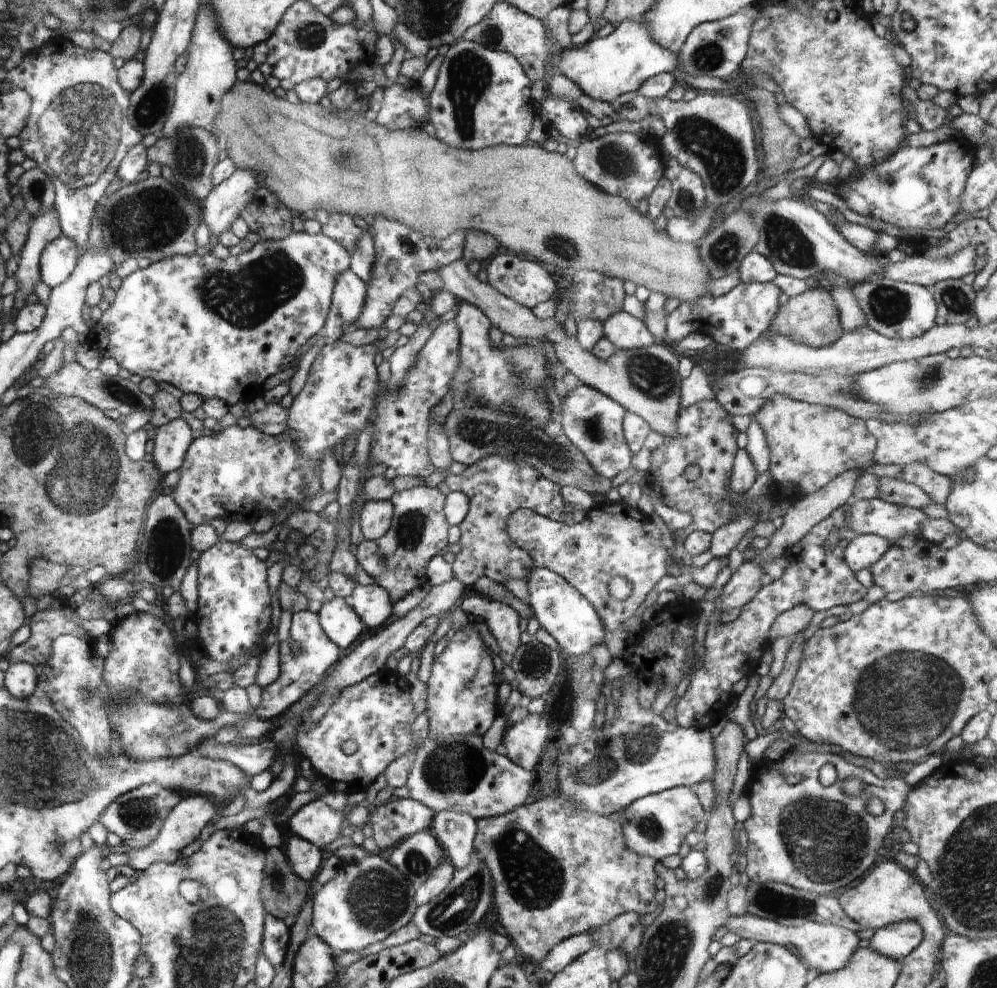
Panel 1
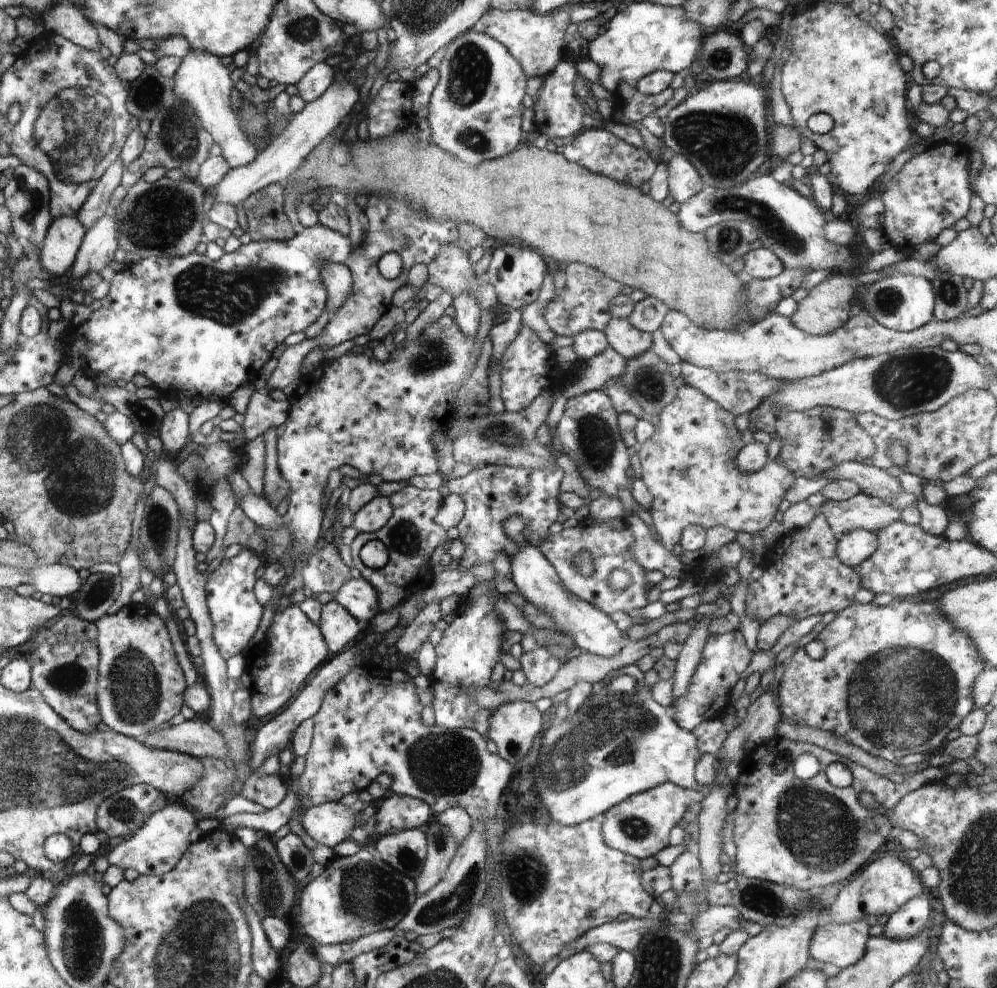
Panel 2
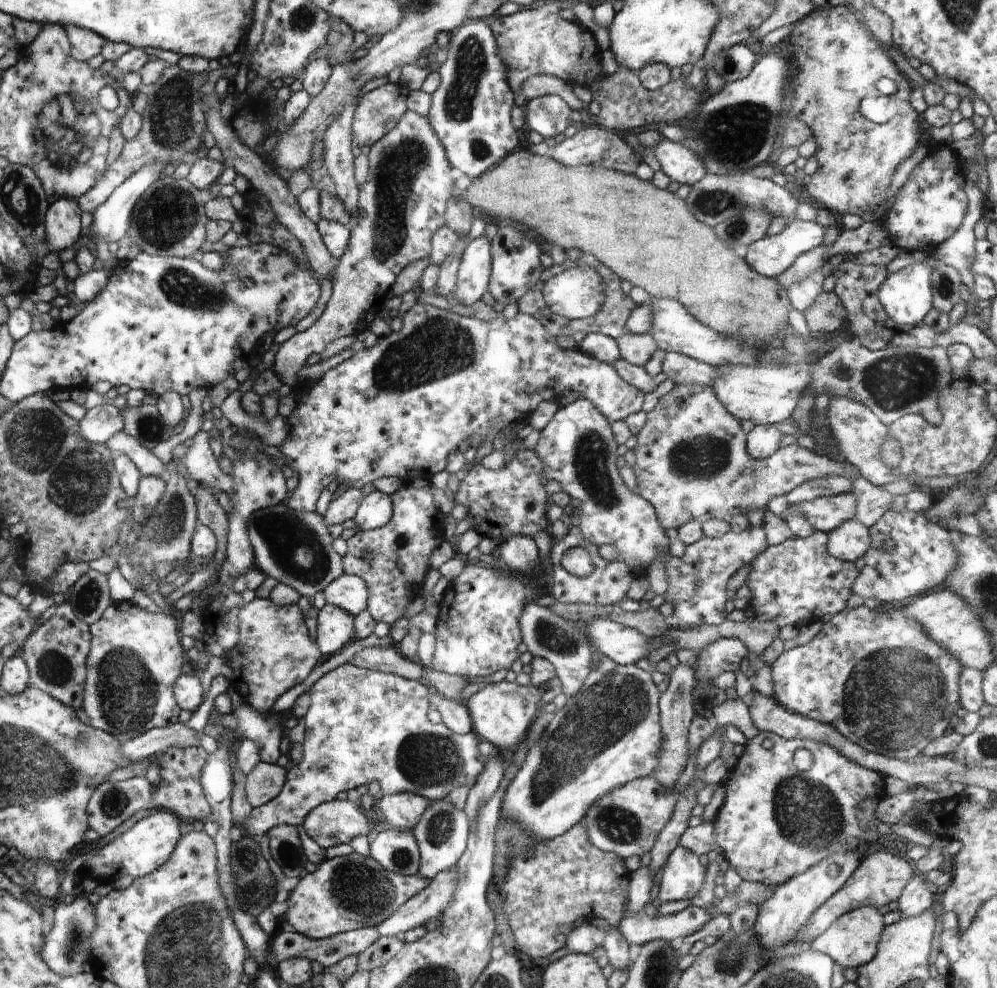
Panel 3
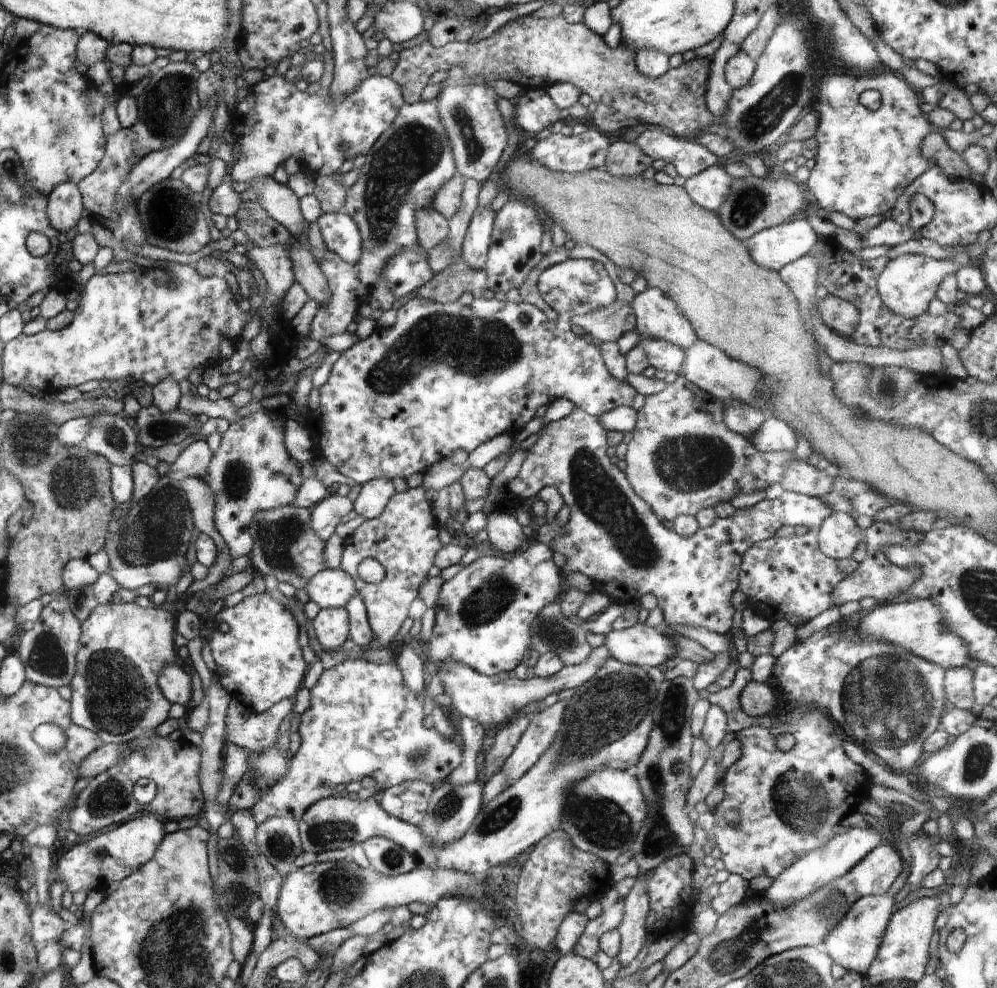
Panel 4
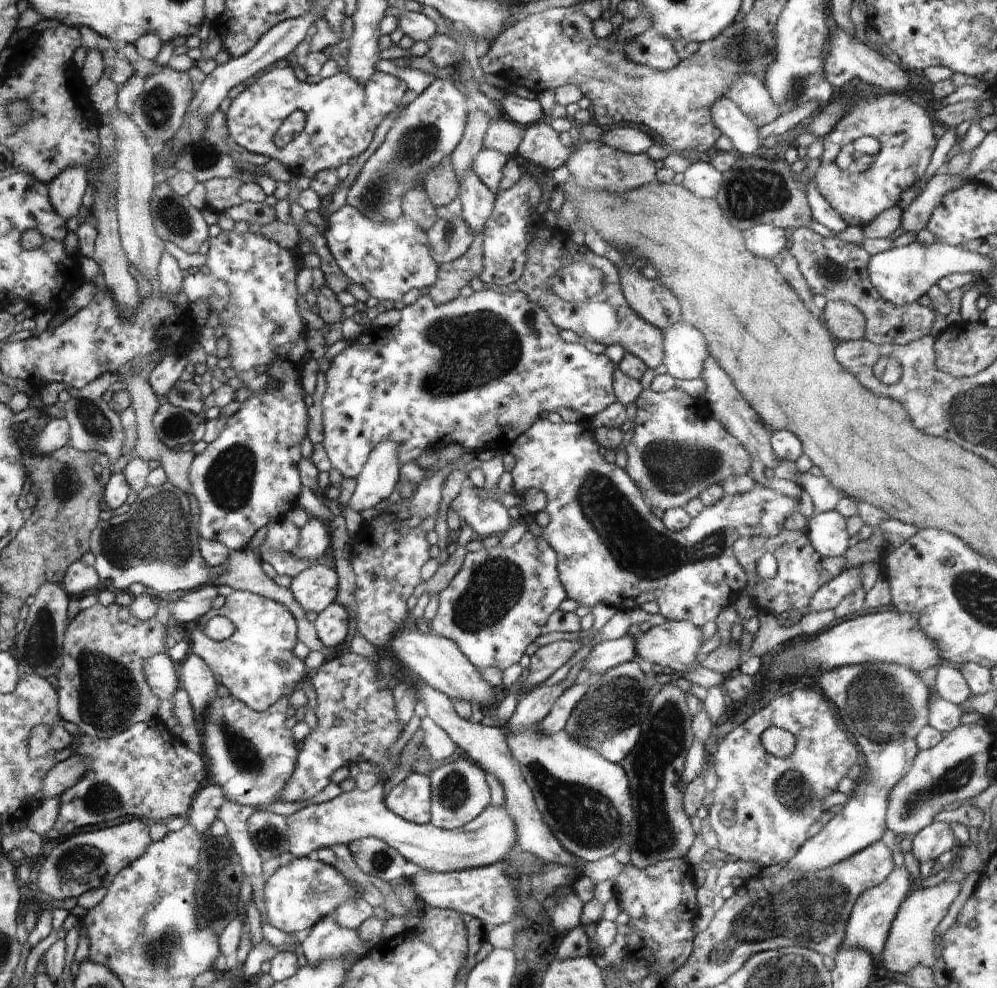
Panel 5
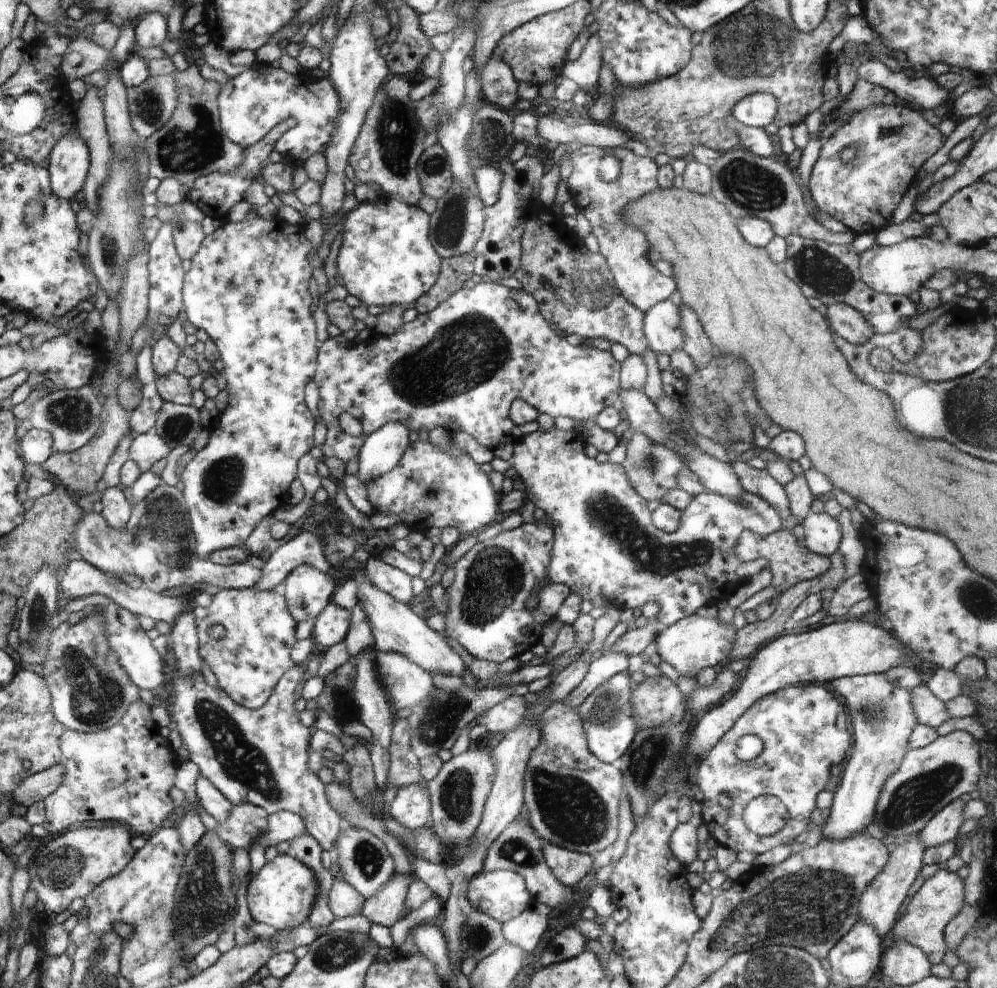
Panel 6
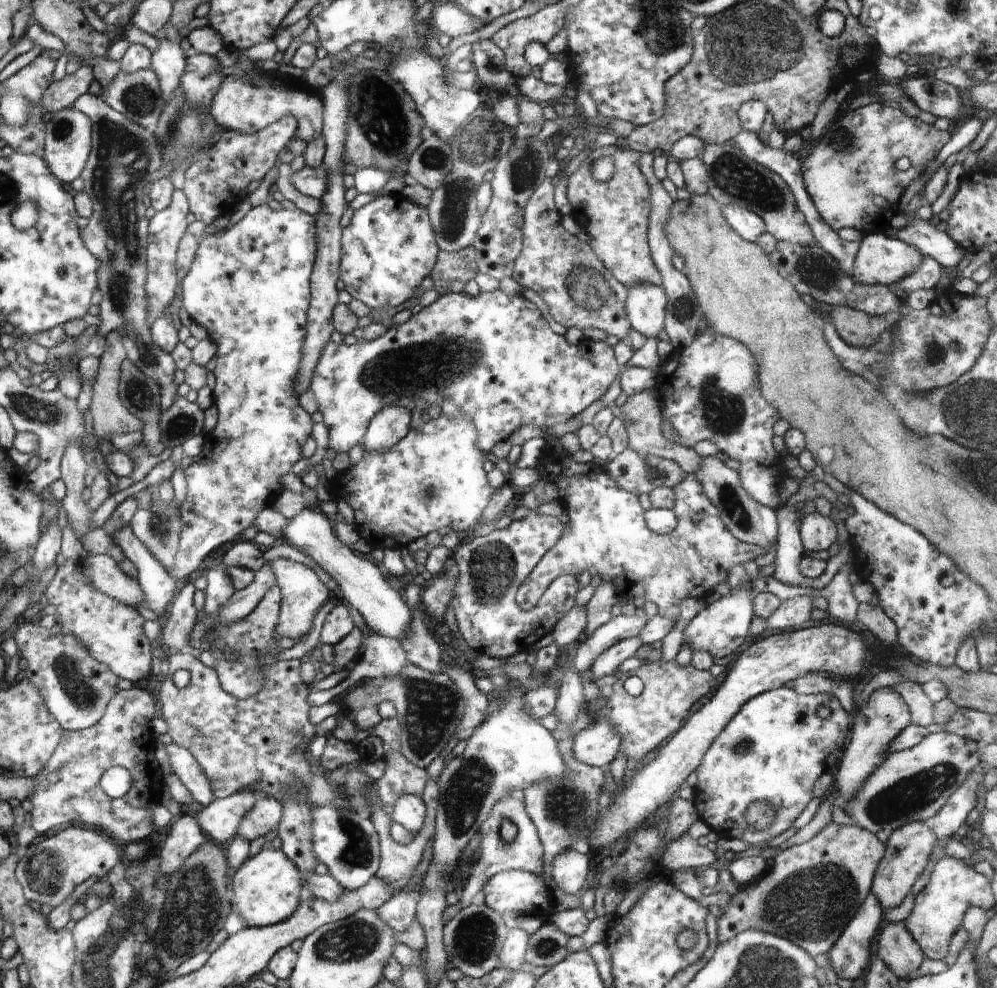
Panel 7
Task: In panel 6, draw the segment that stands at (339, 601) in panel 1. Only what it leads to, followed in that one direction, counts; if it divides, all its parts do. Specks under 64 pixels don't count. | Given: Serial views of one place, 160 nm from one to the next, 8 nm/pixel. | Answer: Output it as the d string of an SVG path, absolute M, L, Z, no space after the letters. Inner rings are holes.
M334 602L317 616L313 627L312 640L328 649L333 644L343 642L346 638L351 621L351 612Z

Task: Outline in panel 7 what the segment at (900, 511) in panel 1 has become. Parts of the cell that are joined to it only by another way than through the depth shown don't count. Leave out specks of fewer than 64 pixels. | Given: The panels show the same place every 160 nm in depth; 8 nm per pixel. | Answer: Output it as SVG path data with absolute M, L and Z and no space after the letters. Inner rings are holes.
M553 444L538 460L536 470L540 481L546 481L556 489L557 498L563 504L564 525L558 542L544 553L518 587L515 599L523 611L536 606L555 578L588 572L613 583L625 607L630 606L634 598L644 598L656 604L658 615L671 618L675 624L684 598L704 599L714 586L727 580L732 566L742 564L753 568L754 560L768 552L764 547L738 540L727 529L719 517L719 510L696 478L684 479L672 489L675 492L672 509L677 516L677 525L670 534L659 535L645 524L640 498L614 482L602 467L578 463L564 448Z

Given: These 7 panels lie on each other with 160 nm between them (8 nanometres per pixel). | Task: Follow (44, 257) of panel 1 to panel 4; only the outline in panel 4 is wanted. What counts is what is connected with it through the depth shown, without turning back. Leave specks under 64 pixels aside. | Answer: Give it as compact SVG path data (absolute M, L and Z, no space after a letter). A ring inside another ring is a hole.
M74 181L60 184L47 196L47 217L52 227L66 234L81 218L84 207L82 197Z

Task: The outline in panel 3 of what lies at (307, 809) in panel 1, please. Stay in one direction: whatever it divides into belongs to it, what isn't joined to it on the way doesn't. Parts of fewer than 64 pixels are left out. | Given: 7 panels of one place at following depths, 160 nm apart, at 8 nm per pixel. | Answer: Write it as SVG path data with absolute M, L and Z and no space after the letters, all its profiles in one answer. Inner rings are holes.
M339 799L331 800L319 804L312 812L308 814L303 822L303 826L306 830L306 834L326 850L330 846L336 846L338 844L346 843L352 840L352 838L360 834L368 834L368 816L361 810L358 810L358 806L352 801L341 801Z

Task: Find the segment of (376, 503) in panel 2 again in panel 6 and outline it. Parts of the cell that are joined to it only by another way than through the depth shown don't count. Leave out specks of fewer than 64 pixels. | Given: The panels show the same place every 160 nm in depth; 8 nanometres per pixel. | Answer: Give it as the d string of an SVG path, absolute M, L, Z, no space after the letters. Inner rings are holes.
M387 422L367 435L359 450L357 475L364 485L390 472L410 443L409 430L400 423Z

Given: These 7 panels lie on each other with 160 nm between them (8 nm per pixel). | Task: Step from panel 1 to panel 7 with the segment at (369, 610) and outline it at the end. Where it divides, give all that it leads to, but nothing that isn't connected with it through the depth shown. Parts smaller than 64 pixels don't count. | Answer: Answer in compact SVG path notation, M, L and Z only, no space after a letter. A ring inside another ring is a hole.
M281 559L268 562L274 571L277 585L280 587L282 598L280 605L279 621L276 632L282 637L291 638L300 642L303 636L310 632L310 626L320 606L329 601L330 591L319 579L319 576L303 563L291 559Z

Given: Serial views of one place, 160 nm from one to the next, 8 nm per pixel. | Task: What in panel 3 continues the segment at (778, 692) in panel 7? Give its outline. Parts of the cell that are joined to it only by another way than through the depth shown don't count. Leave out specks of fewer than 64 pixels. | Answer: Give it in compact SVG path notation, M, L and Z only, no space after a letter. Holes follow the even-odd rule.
M760 731L753 739L748 739L744 746L743 754L738 758L732 769L730 769L730 773L724 781L726 797L714 820L716 829L713 830L715 841L723 850L722 857L727 859L730 867L736 869L742 881L759 882L771 887L775 885L778 886L784 884L789 878L806 872L833 854L840 854L842 852L846 854L846 851L852 850L865 853L869 846L874 844L875 840L878 840L879 834L876 831L876 826L878 826L880 821L875 817L875 810L885 796L884 776L879 772L864 768L855 762L849 761L845 756L836 752L831 746L817 743L810 739L785 739L770 731ZM801 748L810 750L814 759L812 768L809 768L807 771L798 770L794 764L793 754Z

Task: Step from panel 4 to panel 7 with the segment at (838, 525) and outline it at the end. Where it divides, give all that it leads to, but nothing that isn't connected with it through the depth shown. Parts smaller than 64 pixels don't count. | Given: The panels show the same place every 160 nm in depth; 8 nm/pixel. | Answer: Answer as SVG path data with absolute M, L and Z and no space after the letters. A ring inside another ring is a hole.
M810 513L802 516L799 535L804 551L828 550L837 540L837 526L830 517Z

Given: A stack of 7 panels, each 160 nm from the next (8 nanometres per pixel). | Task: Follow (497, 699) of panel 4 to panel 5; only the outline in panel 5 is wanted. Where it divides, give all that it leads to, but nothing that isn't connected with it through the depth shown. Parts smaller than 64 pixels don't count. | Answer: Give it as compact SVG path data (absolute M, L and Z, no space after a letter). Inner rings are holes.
M404 627L388 645L392 646L405 668L418 674L424 683L428 683L432 688L451 698L452 701L478 704L482 709L491 709L497 705L494 687L484 680L480 670L448 638L439 637L432 632L411 631ZM624 635L619 639L604 639L592 645L584 668L587 668L590 673L604 674L613 666L632 660L635 656L632 636Z

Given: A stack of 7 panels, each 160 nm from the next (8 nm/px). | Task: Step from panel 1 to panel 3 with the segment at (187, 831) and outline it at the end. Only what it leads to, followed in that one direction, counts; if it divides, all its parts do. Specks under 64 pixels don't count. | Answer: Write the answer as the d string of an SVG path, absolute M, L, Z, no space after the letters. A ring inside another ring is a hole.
M154 810L124 834L104 846L83 865L83 869L87 869L87 877L95 879L97 883L113 883L126 874L130 874L134 879L152 874L172 858L180 842L178 828L180 828L180 822L172 811Z

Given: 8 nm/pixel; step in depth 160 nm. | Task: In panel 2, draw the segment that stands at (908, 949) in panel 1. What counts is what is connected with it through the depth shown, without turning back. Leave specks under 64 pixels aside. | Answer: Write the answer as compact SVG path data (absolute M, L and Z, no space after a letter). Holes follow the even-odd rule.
M926 896L914 897L889 915L883 926L883 935L889 939L909 939L919 935L928 926L930 906Z

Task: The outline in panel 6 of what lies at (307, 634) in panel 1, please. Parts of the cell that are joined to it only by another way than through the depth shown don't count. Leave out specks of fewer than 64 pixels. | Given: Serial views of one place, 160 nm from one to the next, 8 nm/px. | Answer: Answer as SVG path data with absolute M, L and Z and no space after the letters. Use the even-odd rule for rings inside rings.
M254 587L221 589L213 596L209 607L194 607L191 611L195 616L200 656L210 666L218 686L236 704L248 709L266 705L283 674L296 666L289 654L297 641L294 637L297 622L292 618L283 595L272 590L258 591ZM213 624L224 626L224 638L216 640L208 634Z

